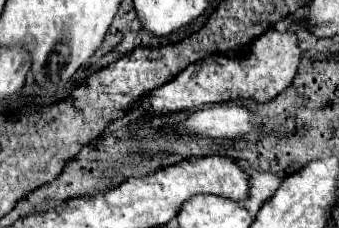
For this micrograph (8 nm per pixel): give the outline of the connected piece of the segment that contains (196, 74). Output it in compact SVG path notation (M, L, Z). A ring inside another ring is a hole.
M269 30L251 44L249 58L209 58L207 62L197 62L195 66L183 70L175 82L161 86L155 90L155 94L147 94L147 98L143 98L139 104L143 104L151 114L169 114L229 100L267 102L293 82L293 76L301 64L301 56L303 50L299 48L299 38L293 32Z

